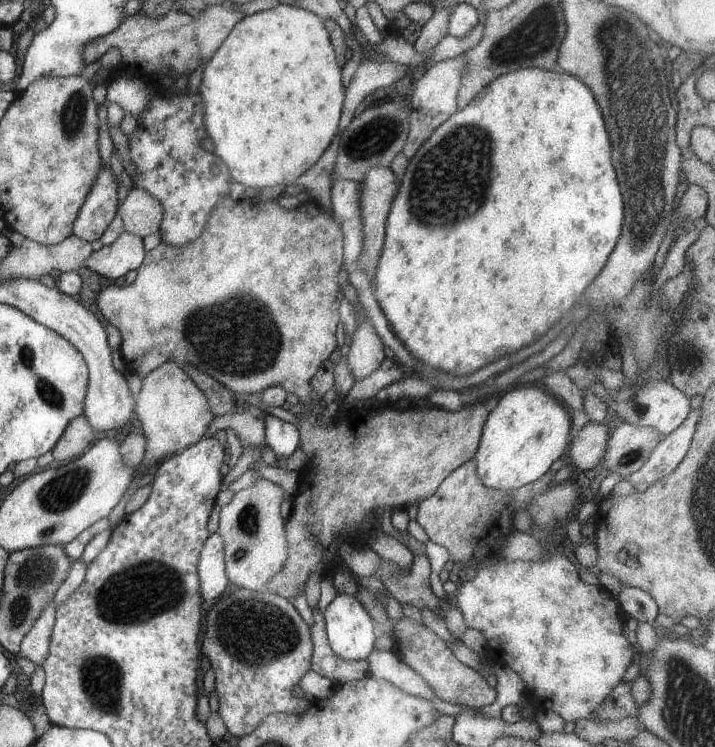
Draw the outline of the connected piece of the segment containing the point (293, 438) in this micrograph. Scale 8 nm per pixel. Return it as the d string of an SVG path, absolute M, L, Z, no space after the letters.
M266 414L265 442L275 452L278 460L282 457L291 457L291 454L301 444L299 436L297 426L276 417L274 414Z

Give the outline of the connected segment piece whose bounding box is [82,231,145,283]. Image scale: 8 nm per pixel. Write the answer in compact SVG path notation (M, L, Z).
M124 231L112 244L94 251L82 264L95 273L118 283L144 260L143 238Z

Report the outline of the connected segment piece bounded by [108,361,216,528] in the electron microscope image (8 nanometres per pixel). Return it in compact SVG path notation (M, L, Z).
M165 361L149 372L142 381L141 392L136 396L135 412L142 423L147 447L144 458L139 464L138 473L133 476L130 486L123 494L124 497L108 514L111 528L116 528L118 521L126 514L127 503L132 494L140 488L142 472L147 468L150 469L152 465L160 466L166 458L196 444L204 437L208 425L216 417L211 411L208 397L176 361Z

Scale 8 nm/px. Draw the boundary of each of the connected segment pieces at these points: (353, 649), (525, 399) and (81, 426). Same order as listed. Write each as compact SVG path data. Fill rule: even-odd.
M336 595L323 613L325 614L327 640L331 649L344 660L367 659L375 648L379 631L376 622L356 595Z
M520 386L512 392L506 392L494 410L489 412L479 442L475 459L477 475L484 486L493 489L511 491L534 482L546 474L550 466L569 448L568 434L571 430L571 410L565 407L546 388L537 386Z
M82 415L73 418L66 427L64 434L54 446L53 457L60 462L73 460L81 455L94 440L94 427Z

